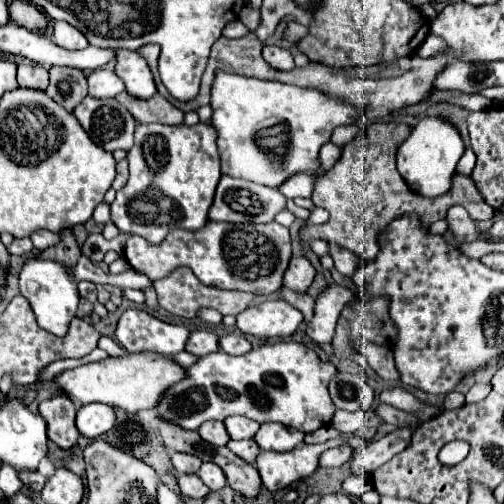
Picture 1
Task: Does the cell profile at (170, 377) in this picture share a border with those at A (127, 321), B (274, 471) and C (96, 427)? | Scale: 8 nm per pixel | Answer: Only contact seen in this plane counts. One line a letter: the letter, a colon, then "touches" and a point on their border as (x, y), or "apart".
A: touches (152, 352)
B: apart
C: touches (98, 401)

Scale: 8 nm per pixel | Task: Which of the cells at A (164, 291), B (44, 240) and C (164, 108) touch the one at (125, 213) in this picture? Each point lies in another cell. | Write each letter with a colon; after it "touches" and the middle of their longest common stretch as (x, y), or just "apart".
A: apart
B: apart
C: touches (160, 123)

